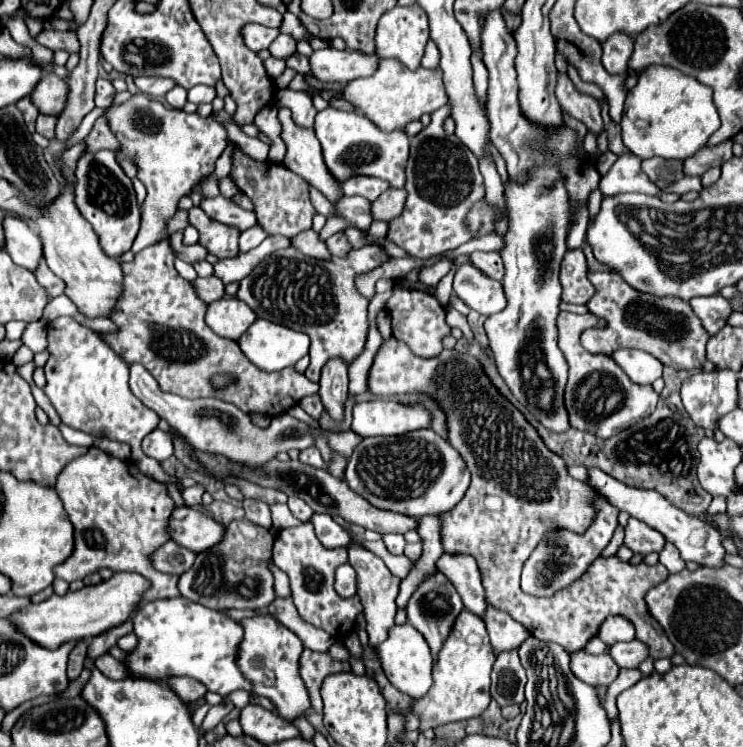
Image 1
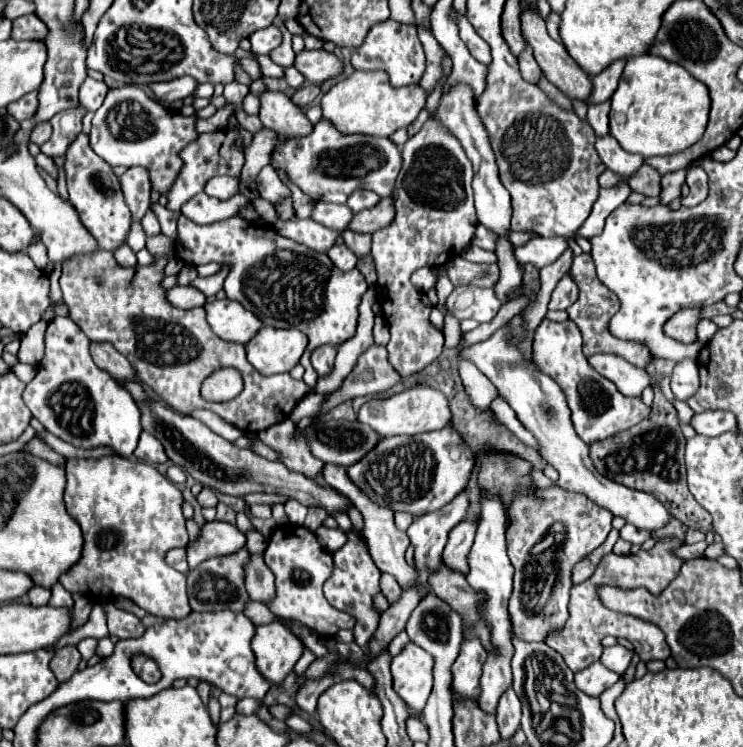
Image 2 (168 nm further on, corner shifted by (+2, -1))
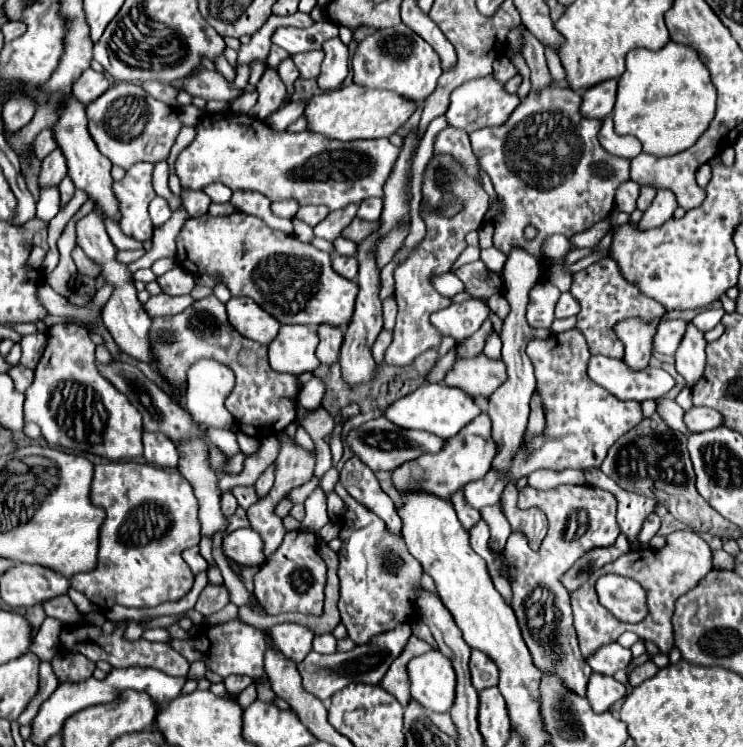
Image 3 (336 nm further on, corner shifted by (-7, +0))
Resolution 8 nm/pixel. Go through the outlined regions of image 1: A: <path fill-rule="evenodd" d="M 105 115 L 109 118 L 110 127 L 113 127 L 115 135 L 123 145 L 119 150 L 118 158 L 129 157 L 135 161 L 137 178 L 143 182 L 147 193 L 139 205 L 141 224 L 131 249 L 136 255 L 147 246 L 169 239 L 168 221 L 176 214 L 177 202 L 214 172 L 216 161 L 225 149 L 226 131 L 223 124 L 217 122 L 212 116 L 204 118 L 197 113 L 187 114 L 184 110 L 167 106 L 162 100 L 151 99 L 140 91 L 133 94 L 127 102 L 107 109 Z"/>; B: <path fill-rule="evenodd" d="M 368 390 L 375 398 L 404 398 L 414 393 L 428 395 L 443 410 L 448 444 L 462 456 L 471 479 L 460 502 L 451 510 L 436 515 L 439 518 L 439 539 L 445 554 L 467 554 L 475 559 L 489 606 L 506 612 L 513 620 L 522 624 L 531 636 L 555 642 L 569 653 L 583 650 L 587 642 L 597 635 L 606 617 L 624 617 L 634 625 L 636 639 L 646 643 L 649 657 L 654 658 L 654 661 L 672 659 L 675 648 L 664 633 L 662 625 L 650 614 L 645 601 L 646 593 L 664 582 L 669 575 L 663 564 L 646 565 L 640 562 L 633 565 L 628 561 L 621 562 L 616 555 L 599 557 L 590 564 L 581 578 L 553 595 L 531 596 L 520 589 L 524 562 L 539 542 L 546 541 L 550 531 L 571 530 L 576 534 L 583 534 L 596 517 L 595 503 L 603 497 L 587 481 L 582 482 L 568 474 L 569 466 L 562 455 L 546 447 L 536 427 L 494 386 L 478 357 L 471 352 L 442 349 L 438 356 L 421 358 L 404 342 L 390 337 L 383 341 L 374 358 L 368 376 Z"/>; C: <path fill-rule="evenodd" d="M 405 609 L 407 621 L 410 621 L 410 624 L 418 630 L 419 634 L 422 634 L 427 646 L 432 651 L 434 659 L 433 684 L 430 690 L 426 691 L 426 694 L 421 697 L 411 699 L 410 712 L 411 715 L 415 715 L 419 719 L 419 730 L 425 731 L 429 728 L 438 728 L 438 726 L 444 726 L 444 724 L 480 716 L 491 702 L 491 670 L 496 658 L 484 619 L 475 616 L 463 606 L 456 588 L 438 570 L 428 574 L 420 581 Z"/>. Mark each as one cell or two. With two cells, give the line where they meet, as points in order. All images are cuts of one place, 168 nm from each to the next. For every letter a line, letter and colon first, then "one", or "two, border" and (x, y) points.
A: one
B: one
C: two, border (464, 606), (457, 614), (446, 634), (435, 659)

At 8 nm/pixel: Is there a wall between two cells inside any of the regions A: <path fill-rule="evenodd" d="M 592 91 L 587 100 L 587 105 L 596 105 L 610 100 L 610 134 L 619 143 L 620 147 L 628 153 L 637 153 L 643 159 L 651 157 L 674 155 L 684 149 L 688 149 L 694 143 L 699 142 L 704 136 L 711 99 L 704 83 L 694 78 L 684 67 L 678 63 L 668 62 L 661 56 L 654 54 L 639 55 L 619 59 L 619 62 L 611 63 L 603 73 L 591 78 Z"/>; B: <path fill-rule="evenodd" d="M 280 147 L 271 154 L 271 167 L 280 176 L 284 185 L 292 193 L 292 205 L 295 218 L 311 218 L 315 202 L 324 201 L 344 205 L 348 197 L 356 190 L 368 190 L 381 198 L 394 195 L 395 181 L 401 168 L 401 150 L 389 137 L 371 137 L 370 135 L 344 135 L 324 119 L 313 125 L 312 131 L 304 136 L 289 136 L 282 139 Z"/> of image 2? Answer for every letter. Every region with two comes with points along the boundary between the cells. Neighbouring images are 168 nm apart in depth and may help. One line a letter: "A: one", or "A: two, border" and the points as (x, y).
A: two, border (625, 59), (617, 86), (609, 99)
B: two, border (277, 172), (280, 169), (314, 202)

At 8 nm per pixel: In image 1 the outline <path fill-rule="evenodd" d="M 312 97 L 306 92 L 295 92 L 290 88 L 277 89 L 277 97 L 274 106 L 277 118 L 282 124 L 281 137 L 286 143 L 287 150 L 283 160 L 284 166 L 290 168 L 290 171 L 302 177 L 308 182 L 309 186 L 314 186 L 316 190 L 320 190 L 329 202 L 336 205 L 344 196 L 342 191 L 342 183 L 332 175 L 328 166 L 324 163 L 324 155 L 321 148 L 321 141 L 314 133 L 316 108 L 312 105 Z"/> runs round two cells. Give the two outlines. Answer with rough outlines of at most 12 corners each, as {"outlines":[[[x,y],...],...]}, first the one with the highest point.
{"outlines":[[[277,89],[274,106],[289,108],[300,128],[314,128],[312,97]],[[276,107],[287,146],[284,166],[336,205],[342,183],[324,163],[314,129]]]}

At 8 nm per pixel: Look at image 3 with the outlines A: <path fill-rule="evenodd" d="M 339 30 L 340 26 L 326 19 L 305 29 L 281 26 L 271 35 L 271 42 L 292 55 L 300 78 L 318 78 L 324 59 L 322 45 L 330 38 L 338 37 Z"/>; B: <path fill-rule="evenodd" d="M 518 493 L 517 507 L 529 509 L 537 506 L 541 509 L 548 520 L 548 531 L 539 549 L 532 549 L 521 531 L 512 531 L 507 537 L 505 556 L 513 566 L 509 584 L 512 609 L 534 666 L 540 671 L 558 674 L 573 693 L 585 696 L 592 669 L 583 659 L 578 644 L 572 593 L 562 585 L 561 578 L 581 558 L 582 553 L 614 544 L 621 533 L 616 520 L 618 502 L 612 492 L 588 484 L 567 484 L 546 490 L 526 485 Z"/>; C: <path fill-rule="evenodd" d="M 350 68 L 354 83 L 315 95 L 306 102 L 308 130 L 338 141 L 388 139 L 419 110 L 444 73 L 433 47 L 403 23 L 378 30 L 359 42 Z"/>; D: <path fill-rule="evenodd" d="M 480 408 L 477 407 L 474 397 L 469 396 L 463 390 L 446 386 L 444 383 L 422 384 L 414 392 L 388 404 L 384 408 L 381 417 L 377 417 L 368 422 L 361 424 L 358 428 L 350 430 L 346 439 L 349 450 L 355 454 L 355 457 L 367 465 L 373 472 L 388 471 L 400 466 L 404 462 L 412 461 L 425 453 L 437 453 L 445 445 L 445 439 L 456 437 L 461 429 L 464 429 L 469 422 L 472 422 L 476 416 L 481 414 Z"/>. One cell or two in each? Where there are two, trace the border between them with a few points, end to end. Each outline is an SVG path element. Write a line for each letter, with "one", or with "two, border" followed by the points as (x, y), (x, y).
A: two, border (321, 49), (301, 51), (292, 55)
B: one
C: two, border (354, 83), (367, 88), (391, 89), (419, 105)
D: two, border (382, 416), (403, 428), (428, 431), (444, 439)

